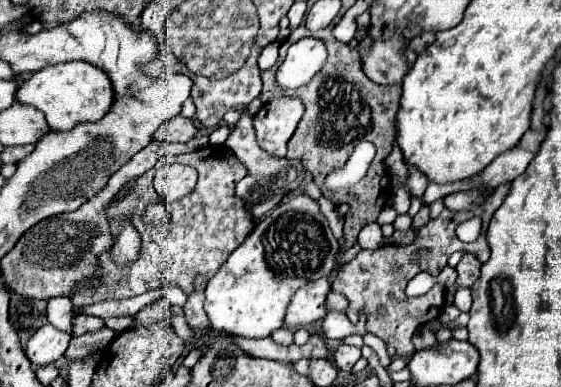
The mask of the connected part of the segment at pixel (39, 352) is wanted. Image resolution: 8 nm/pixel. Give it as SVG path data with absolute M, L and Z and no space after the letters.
M47 323L41 329L37 329L37 333L27 341L23 351L31 365L43 367L61 359L69 347L69 341L71 341L69 333L63 333L55 329L51 323Z

